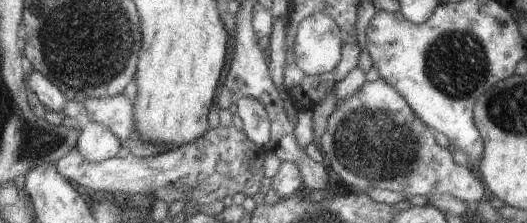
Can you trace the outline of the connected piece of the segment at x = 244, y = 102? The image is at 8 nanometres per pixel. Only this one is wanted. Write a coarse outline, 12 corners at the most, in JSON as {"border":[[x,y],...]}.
{"border":[[252,97],[235,101],[242,129],[257,146],[270,145],[269,119]]}

